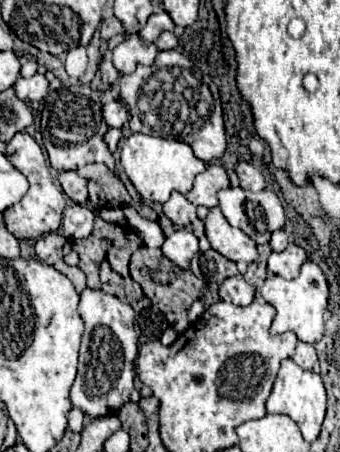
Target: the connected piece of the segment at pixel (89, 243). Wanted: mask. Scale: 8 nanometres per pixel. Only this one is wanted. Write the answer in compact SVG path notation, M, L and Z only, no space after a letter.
M87 236L83 240L73 240L73 250L81 258L79 268L85 272L89 288L101 288L99 264L105 260L107 248L109 248L109 242L95 238L95 236Z

